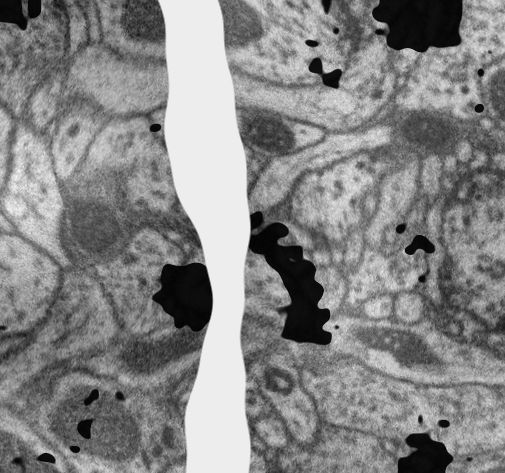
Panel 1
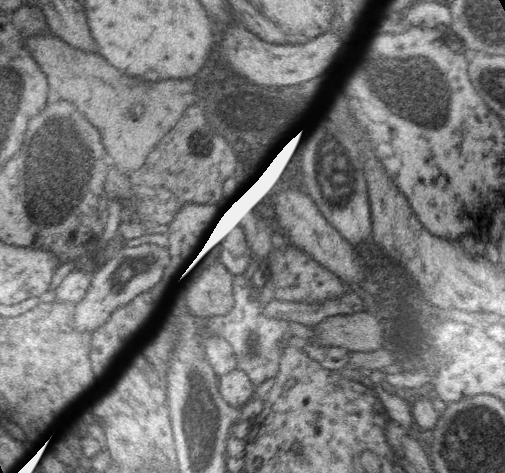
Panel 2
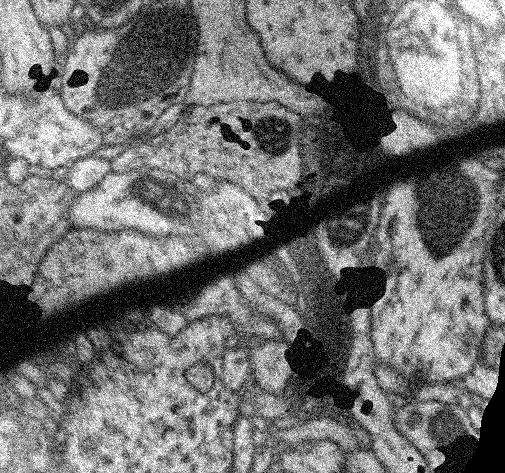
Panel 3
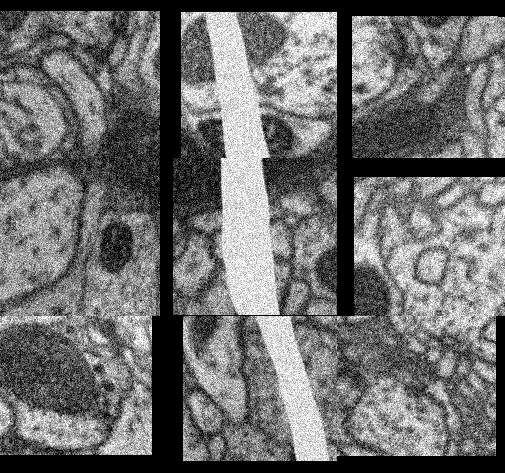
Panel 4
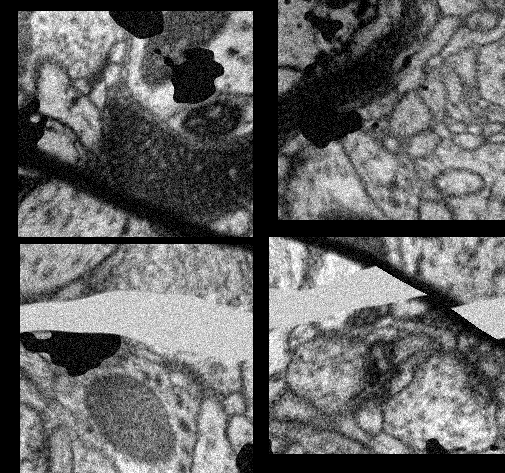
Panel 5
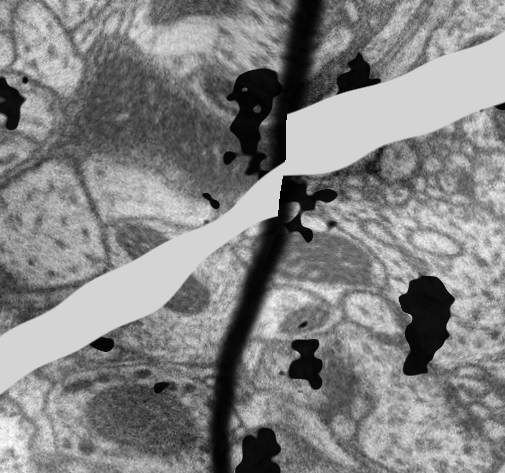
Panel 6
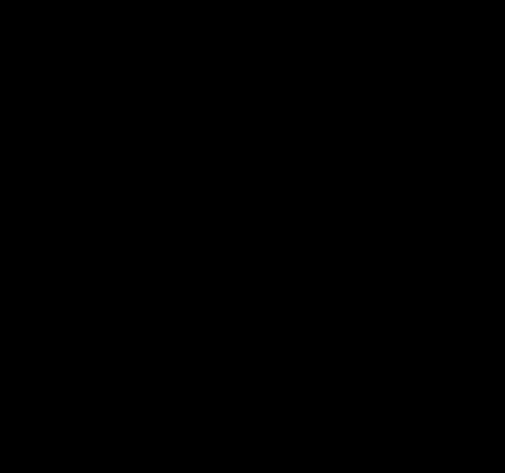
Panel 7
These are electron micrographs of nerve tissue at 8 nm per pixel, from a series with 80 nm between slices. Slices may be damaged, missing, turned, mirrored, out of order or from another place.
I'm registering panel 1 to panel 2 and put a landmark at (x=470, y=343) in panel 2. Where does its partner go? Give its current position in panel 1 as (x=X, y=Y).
(x=427, y=73)

